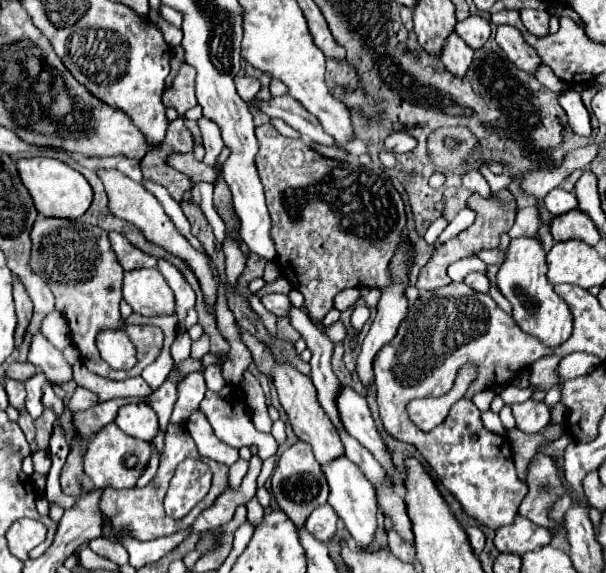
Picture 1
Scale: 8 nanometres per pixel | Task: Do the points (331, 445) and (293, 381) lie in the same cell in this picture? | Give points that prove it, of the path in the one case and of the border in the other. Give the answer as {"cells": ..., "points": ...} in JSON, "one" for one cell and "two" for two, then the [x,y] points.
{"cells":"one","points":[[314,412]]}

